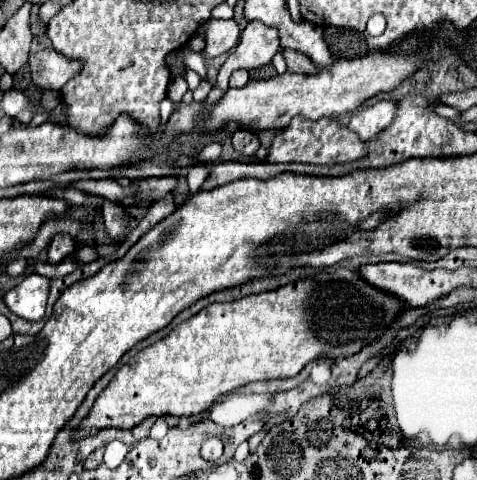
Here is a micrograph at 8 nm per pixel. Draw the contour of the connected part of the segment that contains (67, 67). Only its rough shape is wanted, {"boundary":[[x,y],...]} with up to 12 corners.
{"boundary":[[46,33],[34,37],[32,83],[62,89],[82,61],[54,51]]}

